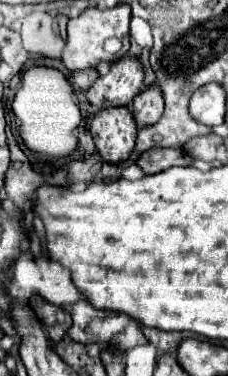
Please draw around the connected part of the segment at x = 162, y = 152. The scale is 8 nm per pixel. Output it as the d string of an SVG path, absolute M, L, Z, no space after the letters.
M171 147L171 149L149 149L145 151L137 165L143 169L145 175L153 175L153 173L159 173L159 171L165 171L173 165L191 165L191 159L183 153L183 149L179 147Z

